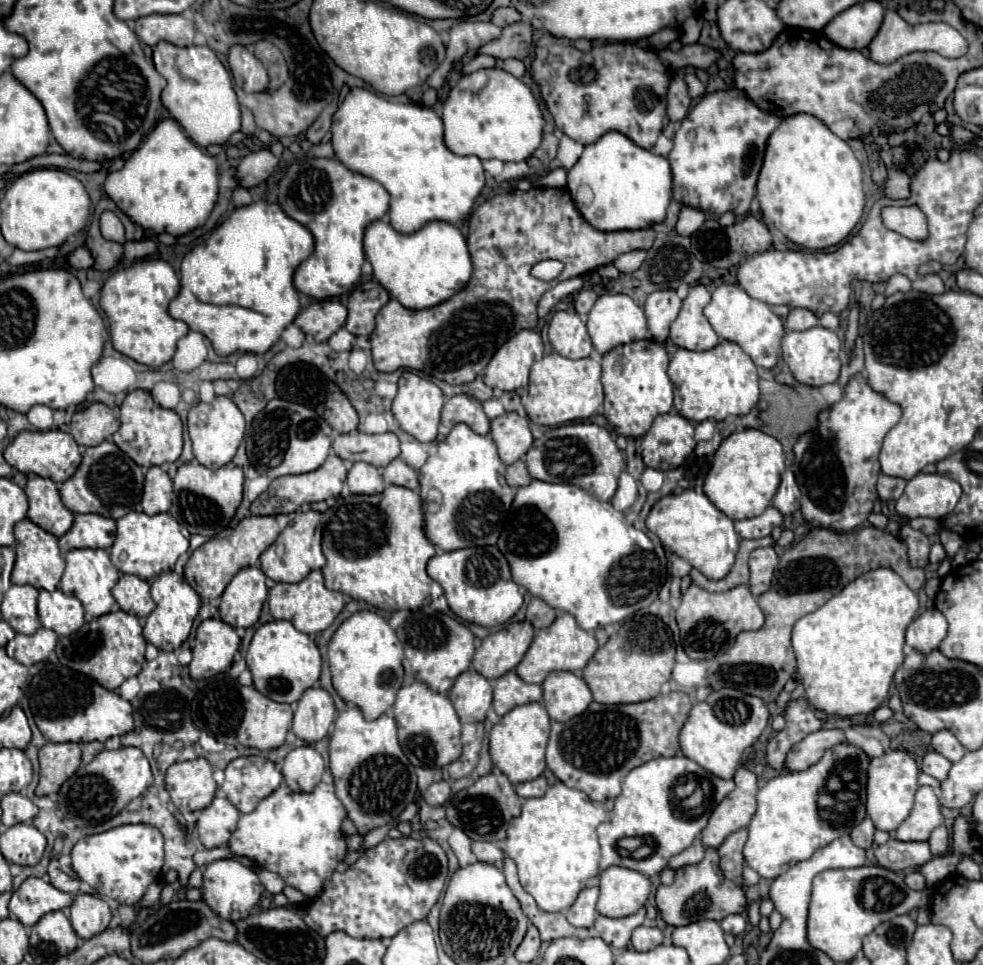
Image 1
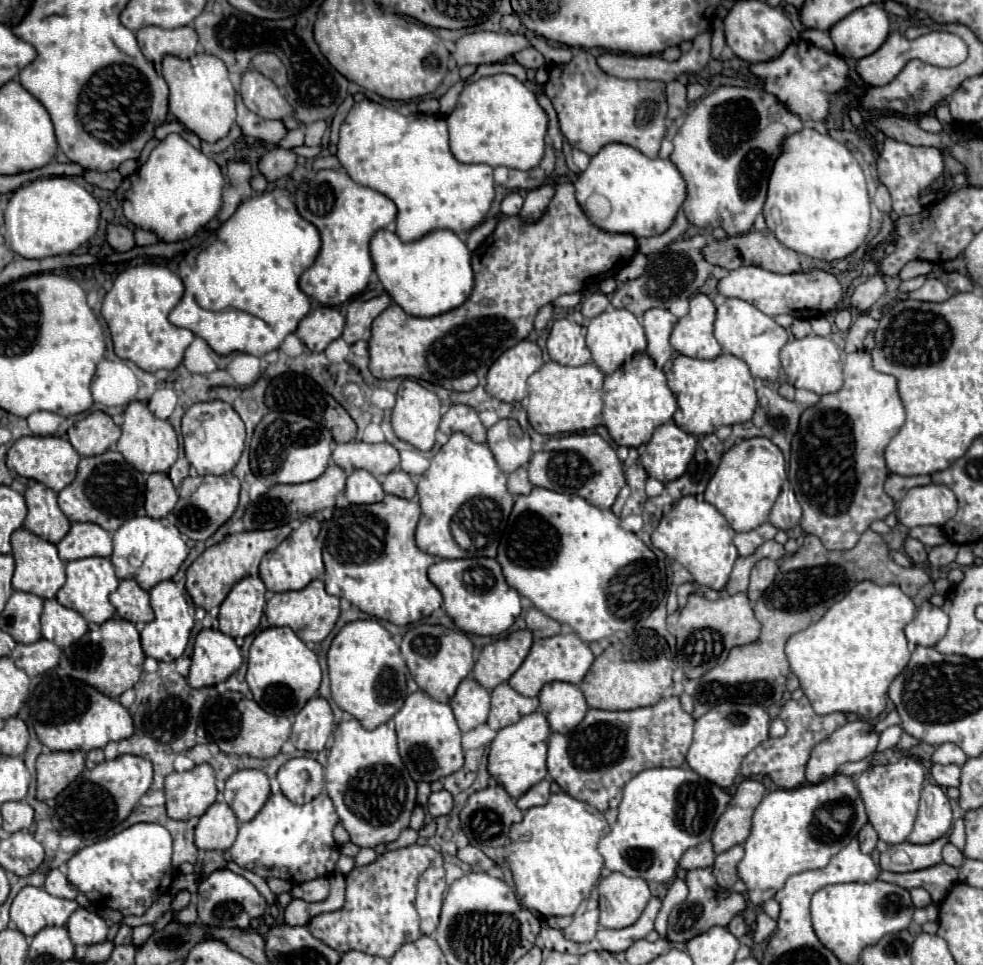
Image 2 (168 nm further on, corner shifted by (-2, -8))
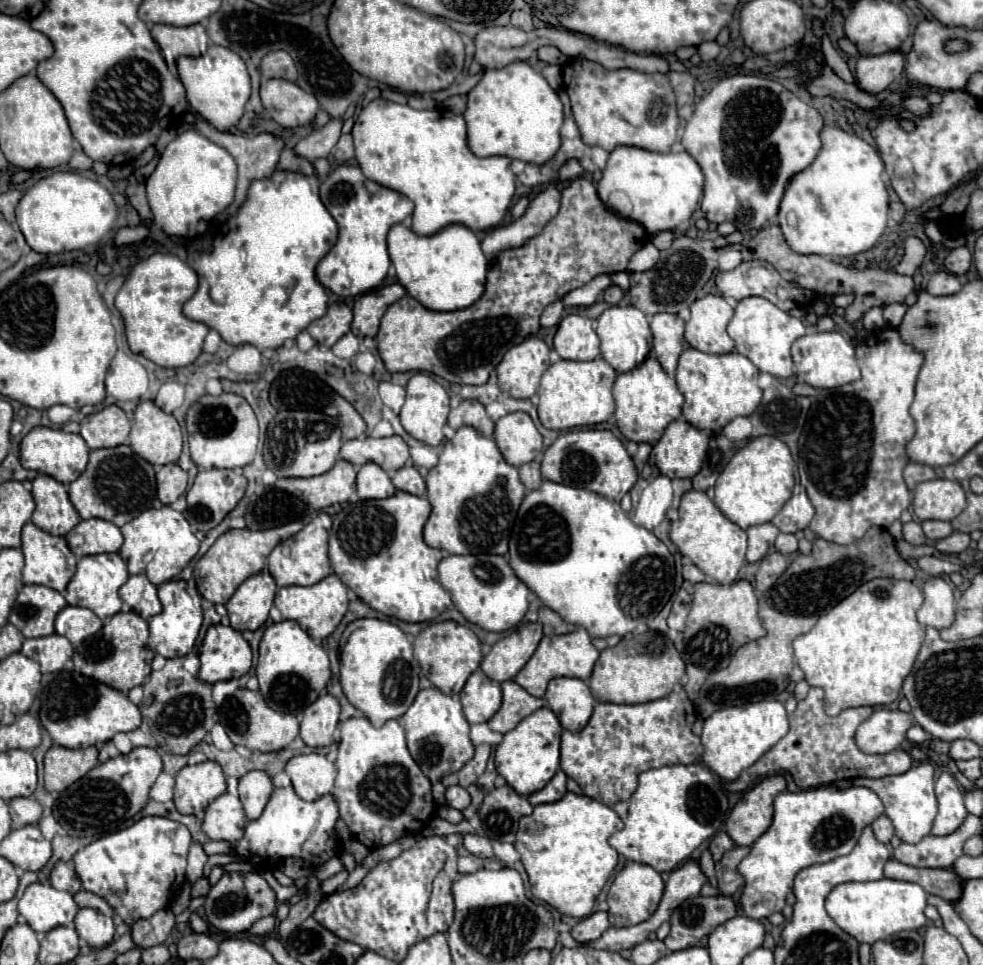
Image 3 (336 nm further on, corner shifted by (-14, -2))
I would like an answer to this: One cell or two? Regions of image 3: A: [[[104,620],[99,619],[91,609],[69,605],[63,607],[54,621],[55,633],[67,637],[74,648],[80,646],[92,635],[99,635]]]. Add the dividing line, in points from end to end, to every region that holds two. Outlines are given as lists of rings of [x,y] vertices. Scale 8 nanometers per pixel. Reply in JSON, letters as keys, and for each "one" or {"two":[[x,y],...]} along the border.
{"A":"one"}

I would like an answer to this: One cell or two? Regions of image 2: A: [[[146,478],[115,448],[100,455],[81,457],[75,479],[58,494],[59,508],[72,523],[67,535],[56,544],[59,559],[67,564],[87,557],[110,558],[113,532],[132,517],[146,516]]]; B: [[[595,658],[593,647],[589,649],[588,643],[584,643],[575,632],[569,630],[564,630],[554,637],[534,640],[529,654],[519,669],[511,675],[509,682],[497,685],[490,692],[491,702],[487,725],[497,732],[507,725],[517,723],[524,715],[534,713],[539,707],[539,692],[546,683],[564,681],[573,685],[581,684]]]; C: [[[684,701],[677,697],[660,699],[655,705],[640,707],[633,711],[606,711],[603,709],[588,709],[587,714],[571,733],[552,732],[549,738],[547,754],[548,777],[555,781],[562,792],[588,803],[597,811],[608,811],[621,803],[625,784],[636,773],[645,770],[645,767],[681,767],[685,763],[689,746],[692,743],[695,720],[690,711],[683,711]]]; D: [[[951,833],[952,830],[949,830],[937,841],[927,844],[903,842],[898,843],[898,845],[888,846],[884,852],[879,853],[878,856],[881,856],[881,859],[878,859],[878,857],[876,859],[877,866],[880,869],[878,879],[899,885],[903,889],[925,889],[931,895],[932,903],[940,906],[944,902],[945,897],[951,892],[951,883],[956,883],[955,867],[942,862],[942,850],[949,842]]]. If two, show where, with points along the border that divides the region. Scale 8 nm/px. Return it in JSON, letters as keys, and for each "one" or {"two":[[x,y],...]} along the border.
{"A":{"two":[[72,523],[75,521],[95,522],[111,534]]},"B":{"two":[[509,682],[520,694],[537,697]]},"C":"one","D":{"two":[[942,862],[927,868],[906,872],[892,872],[880,869]]}}

